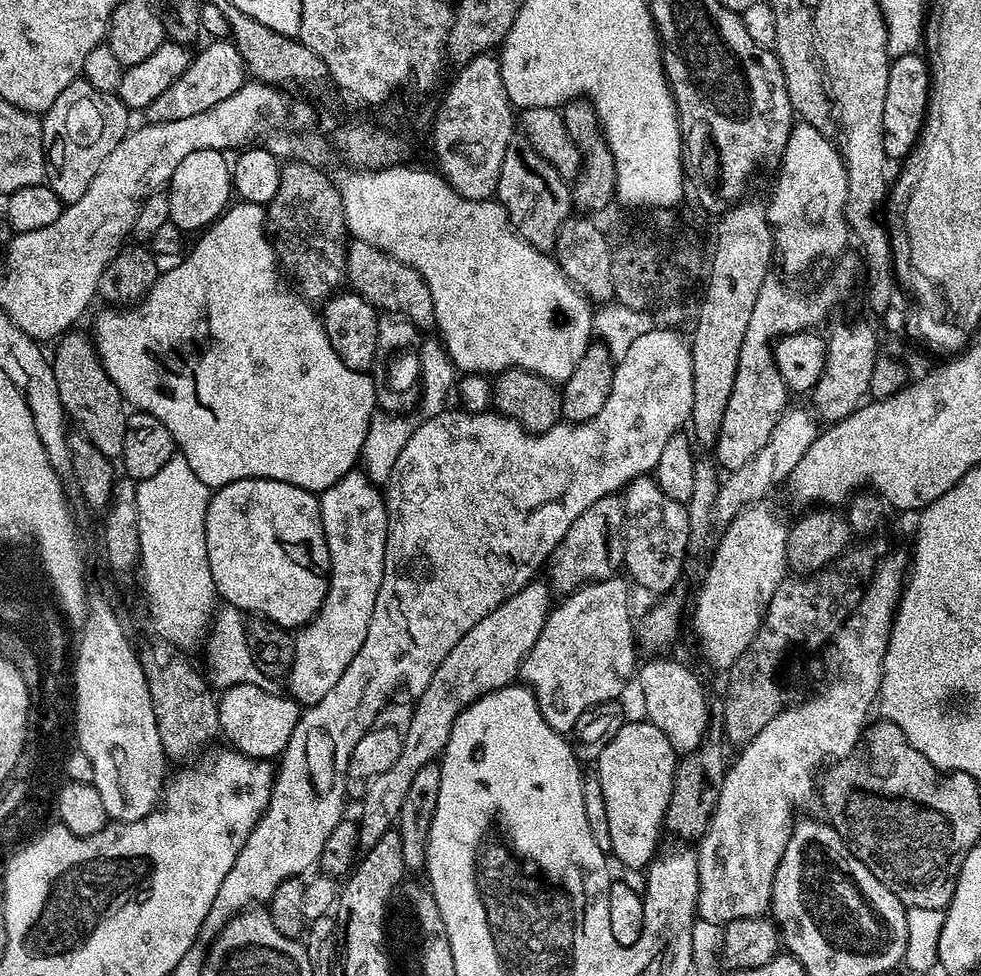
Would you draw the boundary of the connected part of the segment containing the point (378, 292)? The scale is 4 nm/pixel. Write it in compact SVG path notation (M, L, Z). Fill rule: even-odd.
M353 239L348 245L348 274L347 283L351 291L370 302L377 310L389 308L389 313L403 318L413 324L418 330L436 328L436 315L434 314L434 298L430 298L430 286L409 264L403 264L390 254L370 246L366 242Z

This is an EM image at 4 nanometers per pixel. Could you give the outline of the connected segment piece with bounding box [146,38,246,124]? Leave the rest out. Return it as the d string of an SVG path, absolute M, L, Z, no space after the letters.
M216 38L200 53L193 55L188 61L188 69L170 86L170 90L162 90L154 102L146 109L146 120L149 124L162 122L178 122L178 118L194 118L194 114L202 114L202 110L210 110L210 106L218 106L230 94L238 91L246 82L246 69L242 54L238 54L235 44L228 38Z

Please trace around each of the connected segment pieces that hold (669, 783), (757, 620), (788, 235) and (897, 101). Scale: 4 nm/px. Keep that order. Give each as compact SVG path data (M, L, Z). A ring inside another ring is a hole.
M629 719L622 730L610 738L606 750L594 761L594 774L600 779L602 798L606 798L611 855L617 856L628 868L644 870L658 852L656 843L670 806L678 754L658 726L649 724L647 719L639 719Z
M757 502L743 508L730 523L723 525L720 541L716 544L716 553L712 556L712 565L700 584L700 593L696 596L696 610L692 618L692 628L696 631L696 640L700 643L700 652L704 660L712 668L727 670L754 642L766 610L770 606L770 598L774 598L774 590L786 579L789 571L786 558L786 542L789 525L780 521L780 516L768 505L768 502Z
M803 122L793 123L790 138L786 142L784 155L780 157L778 171L780 177L776 180L776 189L772 192L772 201L767 201L768 224L772 227L772 236L778 249L778 264L792 276L800 276L808 272L812 264L819 262L823 256L836 256L840 248L850 244L848 223L844 221L844 207L848 201L846 186L846 170L844 158L840 149L829 137L823 136L814 126Z
M907 52L905 56L895 57L888 65L888 85L886 86L886 107L882 110L882 142L884 143L884 153L889 158L889 161L896 162L903 156L908 156L912 152L912 147L917 147L918 141L921 139L924 130L924 117L928 114L928 93L930 91L930 64L927 59L923 60L920 54L916 52Z

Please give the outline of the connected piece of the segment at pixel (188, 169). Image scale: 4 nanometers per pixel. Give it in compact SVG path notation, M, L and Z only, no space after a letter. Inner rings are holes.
M194 150L194 154L189 154L179 164L178 170L174 170L166 191L170 202L170 223L178 226L181 232L199 233L215 220L219 220L225 208L229 207L234 193L230 160L226 157L224 152L218 150Z

